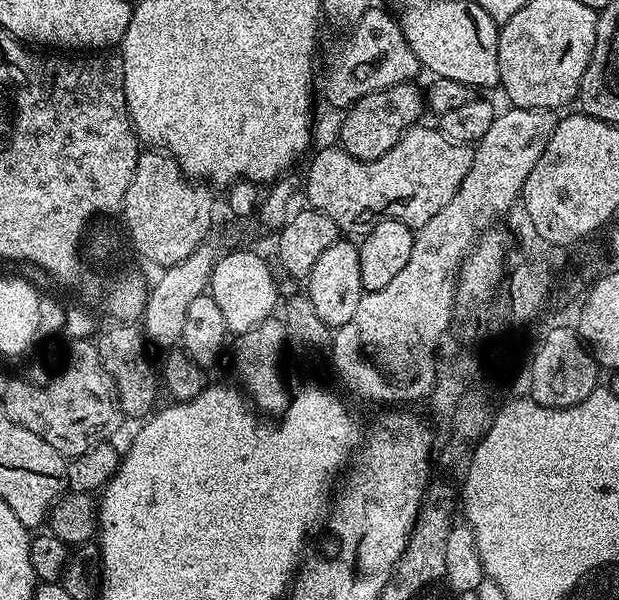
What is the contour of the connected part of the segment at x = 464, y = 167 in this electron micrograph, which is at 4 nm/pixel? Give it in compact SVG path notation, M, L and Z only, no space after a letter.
M424 127L409 128L382 158L373 160L354 158L339 146L322 149L313 158L304 182L307 207L326 214L341 233L356 238L383 220L397 220L413 229L430 222L462 186L462 178L472 165L472 154L465 145L447 140L439 127Z

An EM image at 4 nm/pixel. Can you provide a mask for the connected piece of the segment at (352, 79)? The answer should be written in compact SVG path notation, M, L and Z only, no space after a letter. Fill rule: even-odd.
M379 6L368 8L366 14L362 14L362 18L352 25L345 35L349 36L341 42L336 57L329 62L328 77L324 80L324 96L334 107L340 108L339 110L347 110L354 102L358 102L358 98L366 98L370 94L381 92L395 84L407 84L415 81L416 75L421 75L420 63L414 50L410 50L410 42L406 42L402 34L399 19L391 11L388 12L383 12Z

